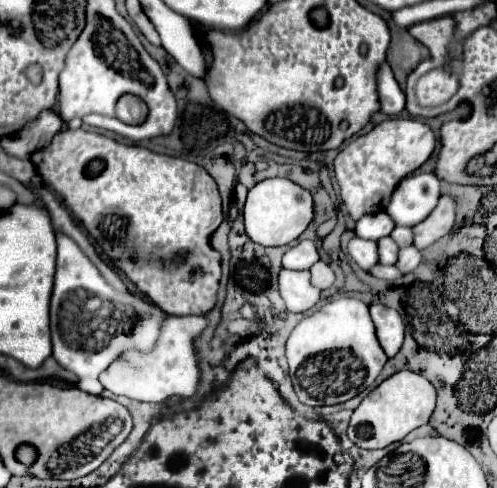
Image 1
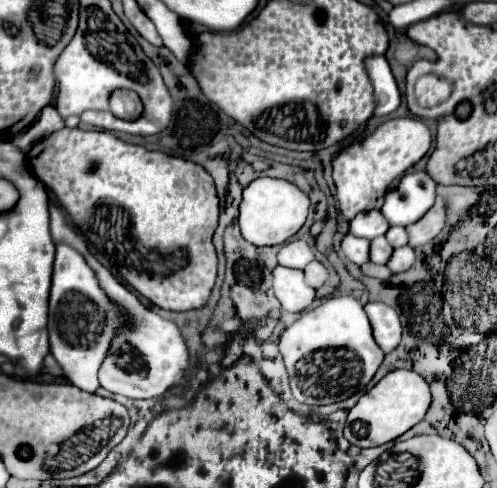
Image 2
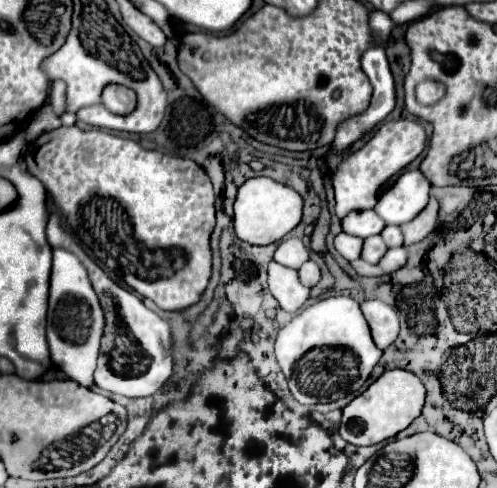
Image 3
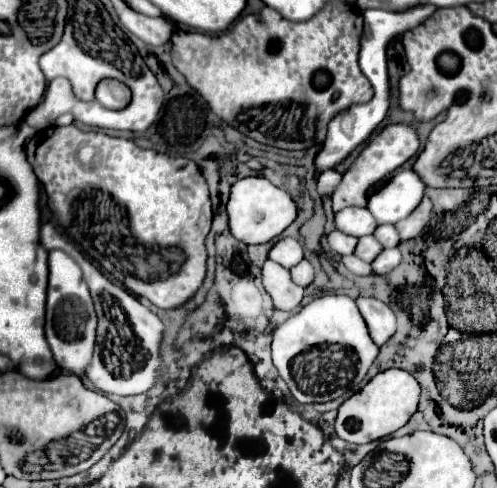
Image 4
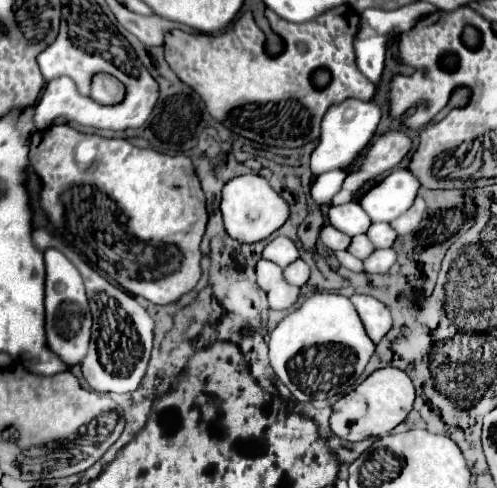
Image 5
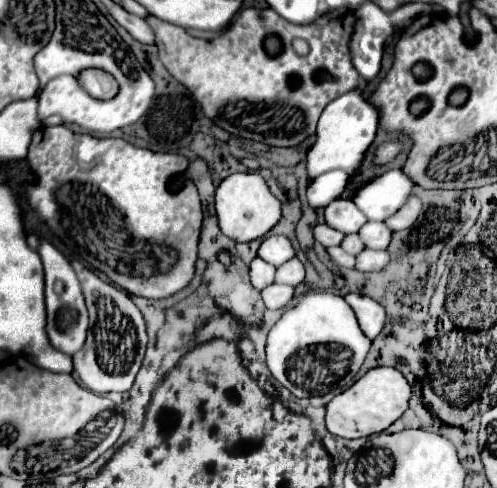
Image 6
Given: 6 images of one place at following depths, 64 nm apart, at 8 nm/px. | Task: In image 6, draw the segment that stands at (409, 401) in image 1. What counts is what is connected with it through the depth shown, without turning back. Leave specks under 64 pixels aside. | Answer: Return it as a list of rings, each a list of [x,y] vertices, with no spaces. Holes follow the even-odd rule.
[[[372,368],[352,388],[332,398],[326,406],[326,426],[340,438],[362,438],[376,432],[384,432],[406,410],[412,394],[412,386],[396,368]]]

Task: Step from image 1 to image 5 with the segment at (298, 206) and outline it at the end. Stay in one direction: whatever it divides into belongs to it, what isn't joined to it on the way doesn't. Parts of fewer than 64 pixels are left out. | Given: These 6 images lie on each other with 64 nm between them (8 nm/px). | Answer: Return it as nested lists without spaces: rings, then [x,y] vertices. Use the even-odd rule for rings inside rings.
[[[246,174],[246,176],[232,178],[224,186],[220,210],[224,216],[226,232],[238,242],[266,240],[270,234],[280,230],[290,216],[288,202],[278,192],[274,192],[274,188],[268,184],[268,180],[262,178],[260,174]]]

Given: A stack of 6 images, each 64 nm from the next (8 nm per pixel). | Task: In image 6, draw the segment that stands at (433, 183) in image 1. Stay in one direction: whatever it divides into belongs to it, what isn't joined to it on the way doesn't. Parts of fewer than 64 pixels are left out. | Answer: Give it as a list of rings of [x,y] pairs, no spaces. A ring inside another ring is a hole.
[[[388,170],[360,188],[354,196],[354,204],[368,216],[368,220],[386,220],[406,204],[412,188],[414,182],[402,170]]]

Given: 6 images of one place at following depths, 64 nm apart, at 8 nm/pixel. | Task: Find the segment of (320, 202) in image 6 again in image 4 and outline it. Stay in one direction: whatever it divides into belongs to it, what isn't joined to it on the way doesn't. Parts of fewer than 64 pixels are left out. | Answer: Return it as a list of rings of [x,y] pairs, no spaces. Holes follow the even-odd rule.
[[[326,170],[326,172],[322,172],[320,178],[318,178],[318,192],[320,192],[322,196],[332,194],[334,188],[336,188],[336,184],[340,184],[340,180],[342,180],[342,174],[338,174],[336,170]]]

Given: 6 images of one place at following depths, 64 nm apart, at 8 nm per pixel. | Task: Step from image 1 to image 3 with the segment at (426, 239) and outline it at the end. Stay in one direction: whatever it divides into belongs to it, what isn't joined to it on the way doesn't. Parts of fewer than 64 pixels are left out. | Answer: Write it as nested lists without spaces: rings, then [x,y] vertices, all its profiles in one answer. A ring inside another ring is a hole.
[[[436,198],[430,200],[430,204],[412,220],[400,226],[404,232],[404,244],[416,244],[422,242],[430,232],[434,232],[438,228],[438,202]]]

